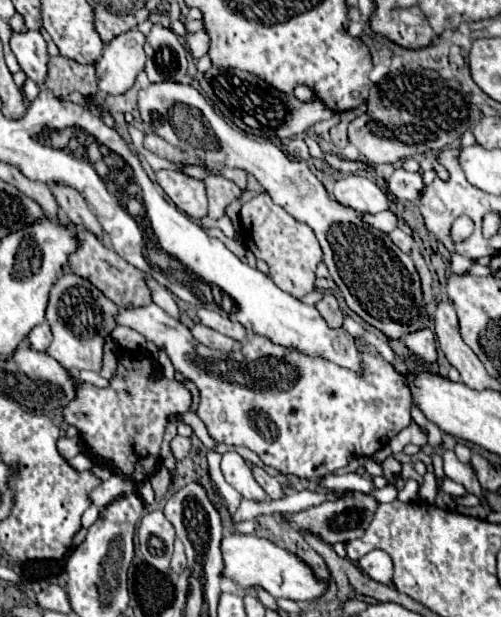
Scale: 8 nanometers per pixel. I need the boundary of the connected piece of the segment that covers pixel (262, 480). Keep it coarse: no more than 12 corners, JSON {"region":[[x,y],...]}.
{"region":[[252,464],[256,482],[274,500],[284,498],[280,478]]}

